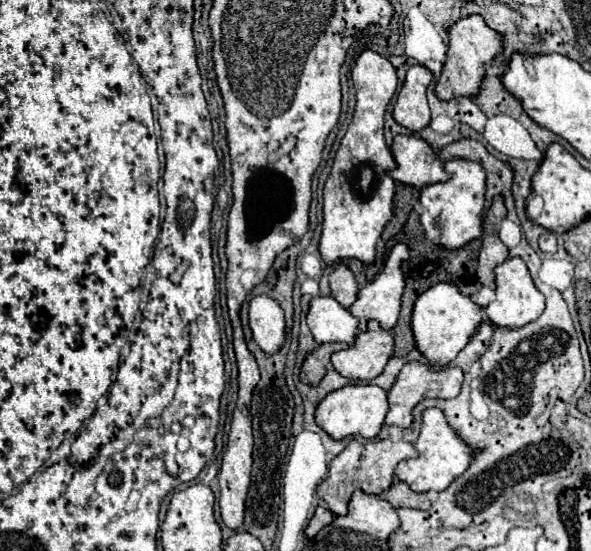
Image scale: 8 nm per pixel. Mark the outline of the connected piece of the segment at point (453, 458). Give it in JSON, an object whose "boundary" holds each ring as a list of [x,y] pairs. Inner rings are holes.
{"boundary":[[[426,409],[422,413],[422,427],[420,427],[420,437],[414,445],[418,449],[418,457],[416,459],[406,459],[400,461],[394,475],[408,483],[408,487],[416,493],[426,493],[430,489],[434,491],[442,491],[446,489],[460,473],[464,473],[464,469],[470,465],[474,451],[470,447],[466,447],[458,435],[454,433],[454,429],[446,423],[444,415],[440,409]]]}

